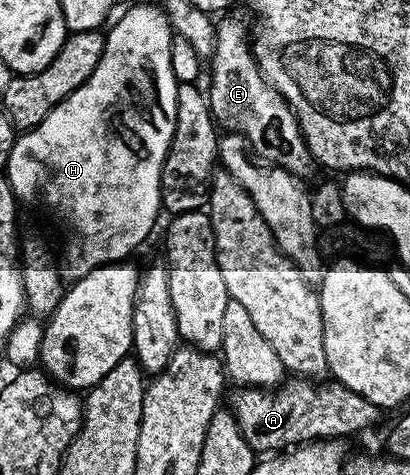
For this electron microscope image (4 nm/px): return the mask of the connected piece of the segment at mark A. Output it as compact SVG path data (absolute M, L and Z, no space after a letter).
M289 378L272 390L244 386L236 389L231 411L254 453L277 454L322 438L350 438L356 432L375 427L383 416L379 406L367 402L367 398L347 386L330 382L313 389L309 384L312 383L305 378Z

